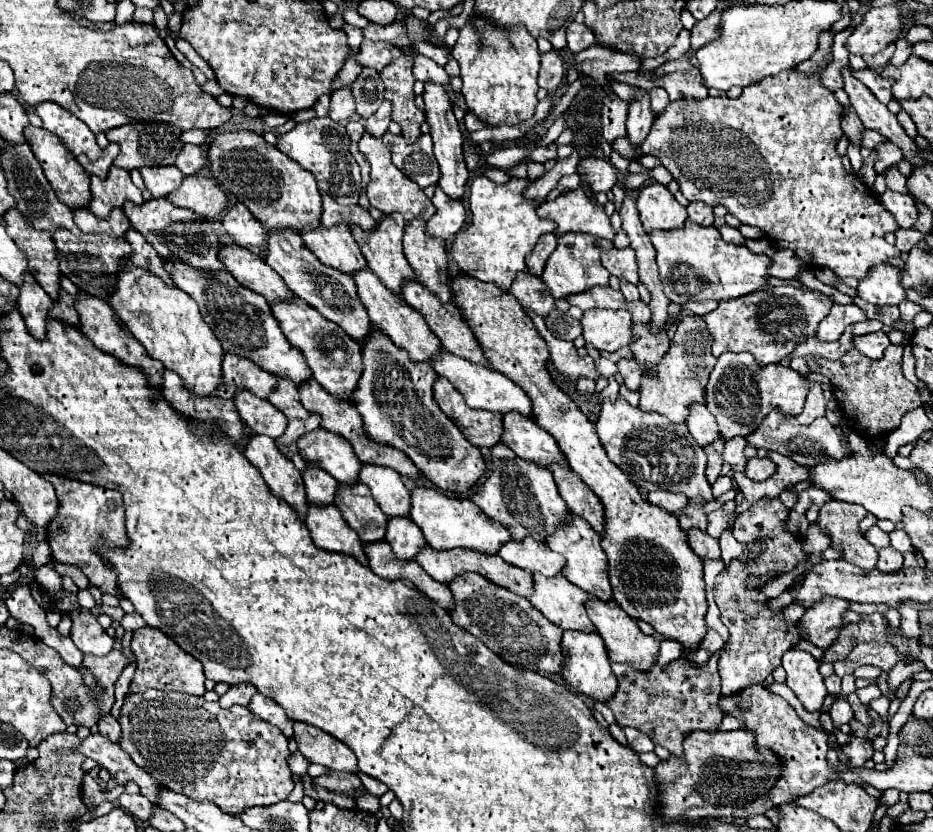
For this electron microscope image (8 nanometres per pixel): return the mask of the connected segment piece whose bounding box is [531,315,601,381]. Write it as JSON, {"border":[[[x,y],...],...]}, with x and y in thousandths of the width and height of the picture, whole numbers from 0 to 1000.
{"border":[[[569,379],[578,403],[586,410],[588,415],[588,422],[591,422],[591,434],[595,439],[595,444],[612,456],[612,458],[618,458],[623,453],[629,453],[629,456],[636,456],[640,458],[640,453],[644,453],[644,448],[638,444],[638,434],[629,427],[629,429],[621,429],[618,427],[618,419],[612,410],[603,410],[603,407],[597,407],[586,393],[584,393],[584,386],[578,381],[578,379]]]}

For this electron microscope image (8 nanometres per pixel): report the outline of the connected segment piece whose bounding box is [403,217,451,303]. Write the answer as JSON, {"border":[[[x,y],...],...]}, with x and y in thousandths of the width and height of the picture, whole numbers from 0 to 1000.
{"border":[[[447,261],[434,268],[432,302],[445,326],[445,335],[462,347],[475,364],[483,359],[479,345],[479,302],[475,287],[464,287],[456,278],[458,266]]]}

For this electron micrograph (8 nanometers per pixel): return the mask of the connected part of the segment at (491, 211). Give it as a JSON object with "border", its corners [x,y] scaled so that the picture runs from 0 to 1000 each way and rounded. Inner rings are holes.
{"border":[[[513,210],[505,220],[503,251],[505,268],[498,278],[492,278],[481,304],[492,319],[492,323],[505,333],[511,333],[520,340],[533,343],[537,350],[546,350],[554,328],[565,328],[563,309],[571,302],[578,282],[593,280],[595,268],[588,263],[578,263],[573,251],[578,244],[565,242],[558,237],[567,215],[546,215],[541,222],[533,222],[520,210]]]}

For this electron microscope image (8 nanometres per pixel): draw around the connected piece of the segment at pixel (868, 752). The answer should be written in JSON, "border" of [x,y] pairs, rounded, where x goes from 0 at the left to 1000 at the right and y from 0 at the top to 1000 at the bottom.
{"border":[[[910,883],[910,893],[901,895],[901,900],[908,907],[910,919],[916,919],[916,922],[927,919],[927,915],[931,915],[934,907],[936,907],[934,893],[929,888],[923,888],[923,886],[916,886],[916,883]]]}

